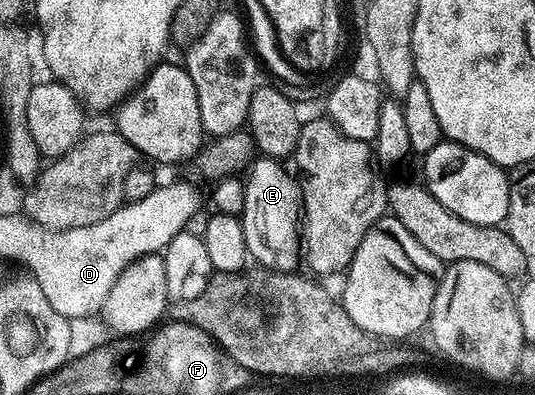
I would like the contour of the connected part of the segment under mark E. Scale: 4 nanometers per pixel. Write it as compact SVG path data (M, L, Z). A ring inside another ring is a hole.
M257 158L252 161L246 172L244 189L246 202L240 213L242 230L246 234L248 255L261 268L273 268L276 272L291 272L302 260L302 197L299 179L291 171L283 168L276 158Z

